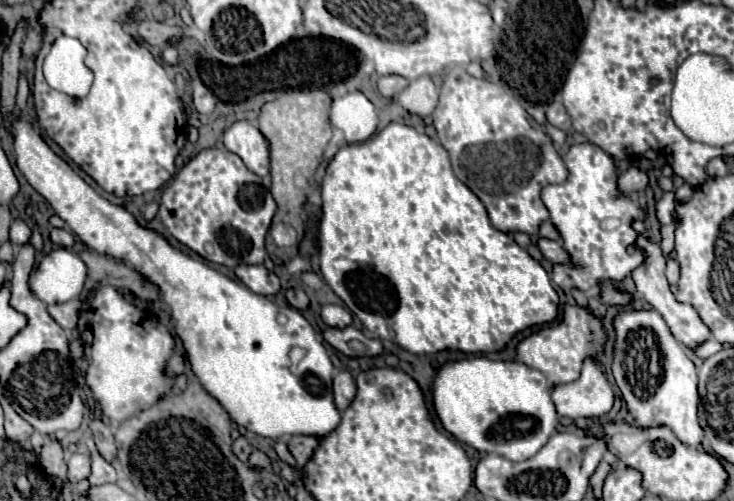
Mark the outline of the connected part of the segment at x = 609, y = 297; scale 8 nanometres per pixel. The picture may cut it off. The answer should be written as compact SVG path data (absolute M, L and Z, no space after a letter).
M606 284L606 286L600 288L600 296L602 296L602 300L606 304L628 304L632 300L630 294L622 294L622 292L614 290L610 284Z

